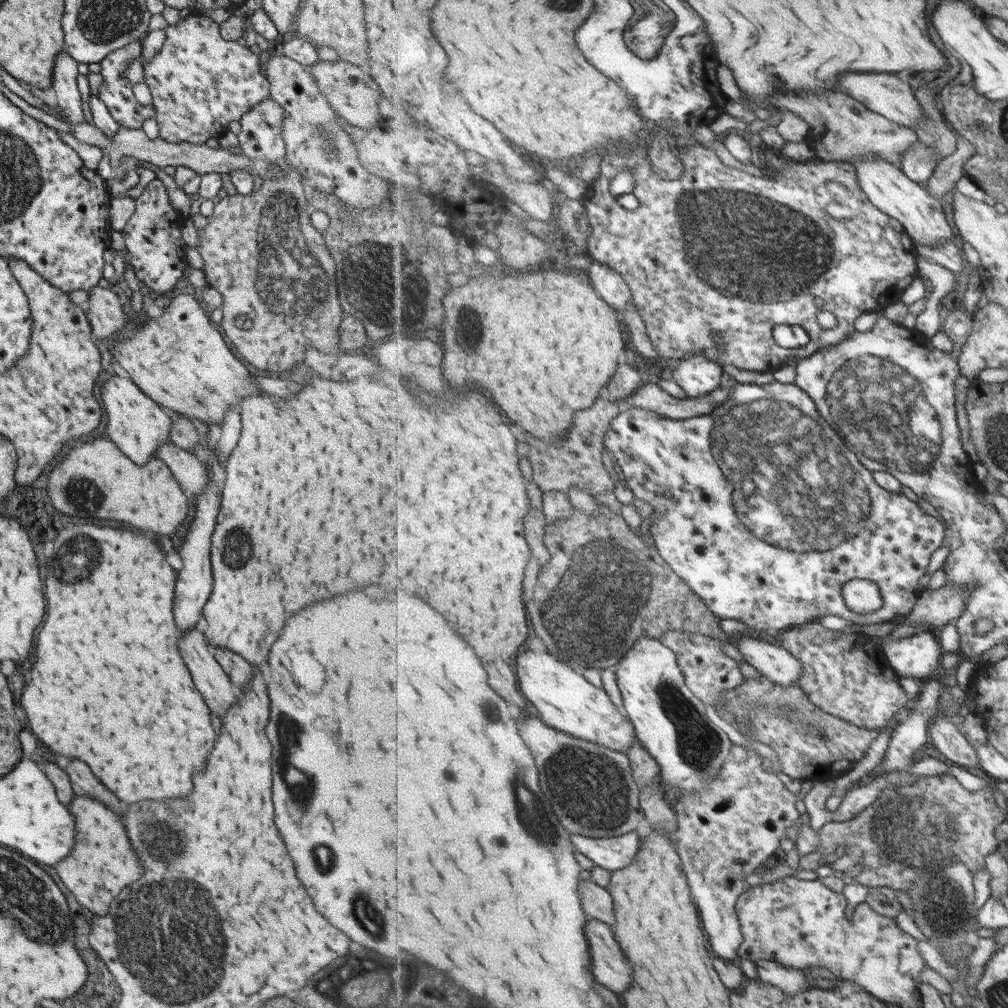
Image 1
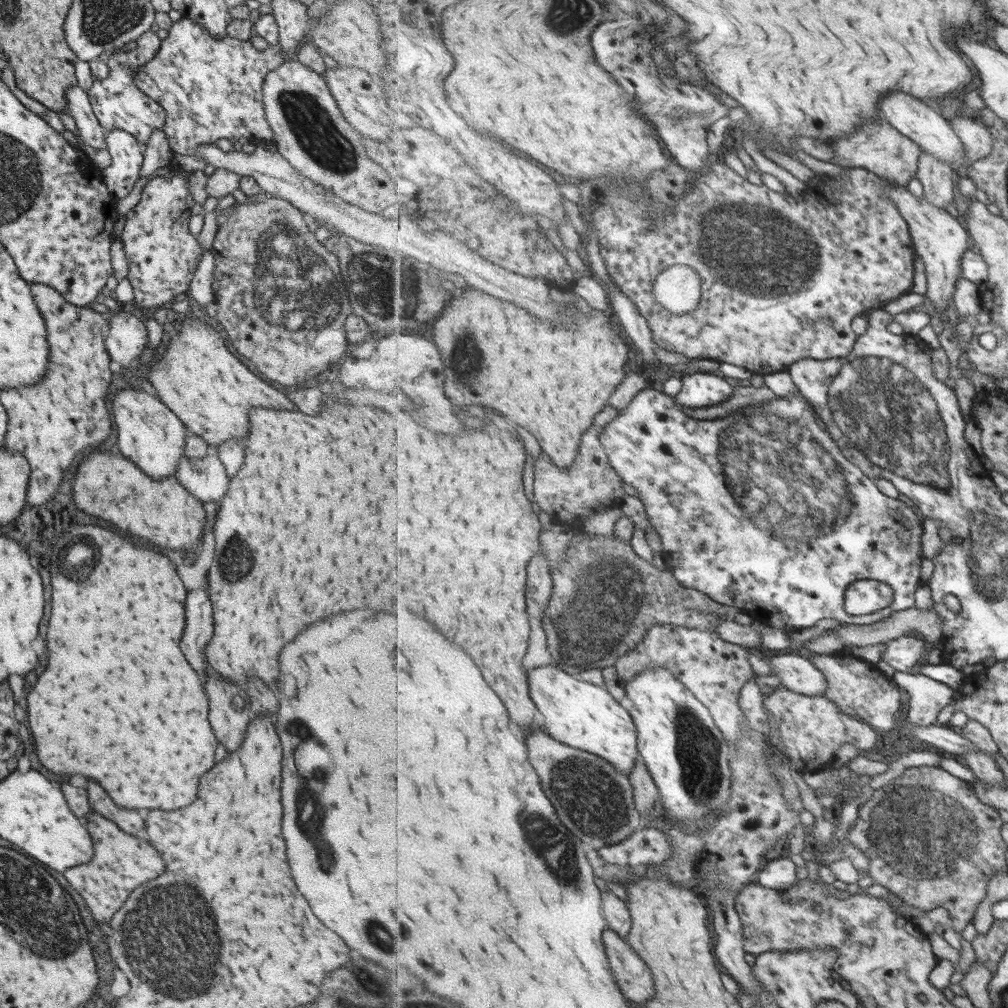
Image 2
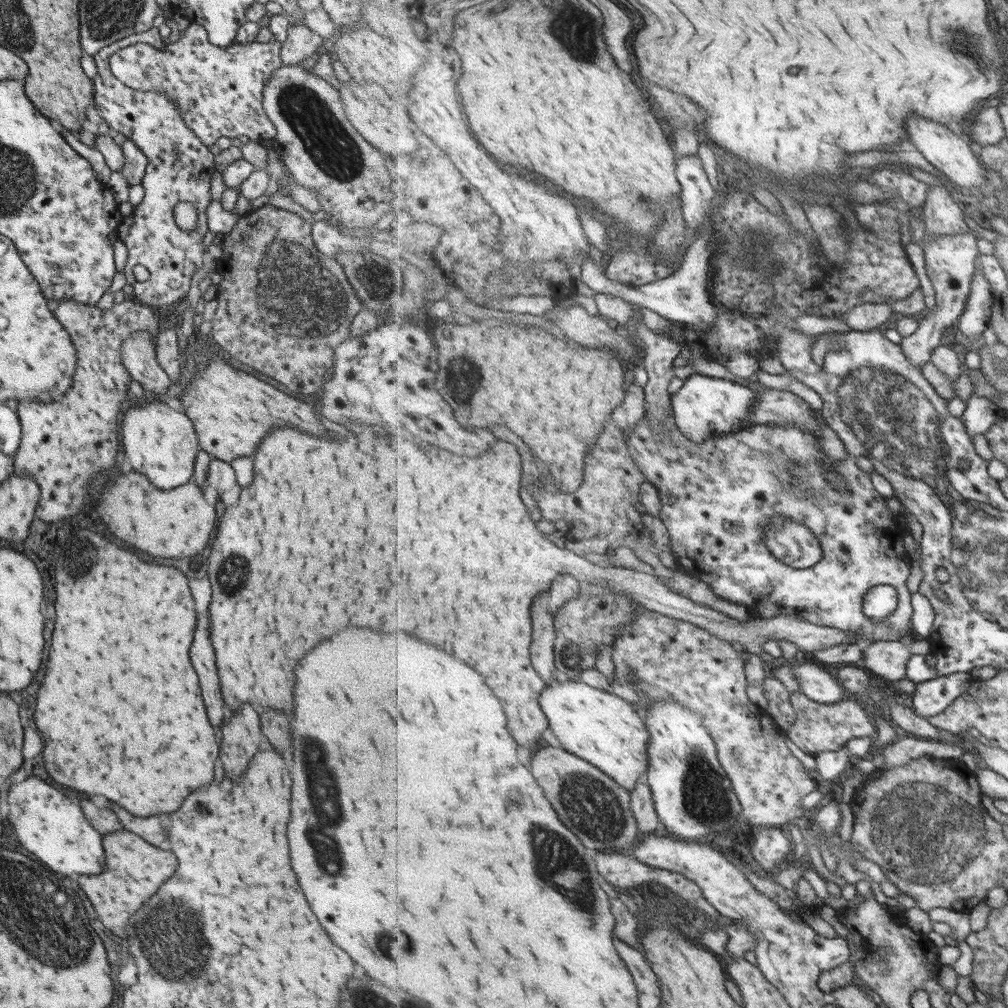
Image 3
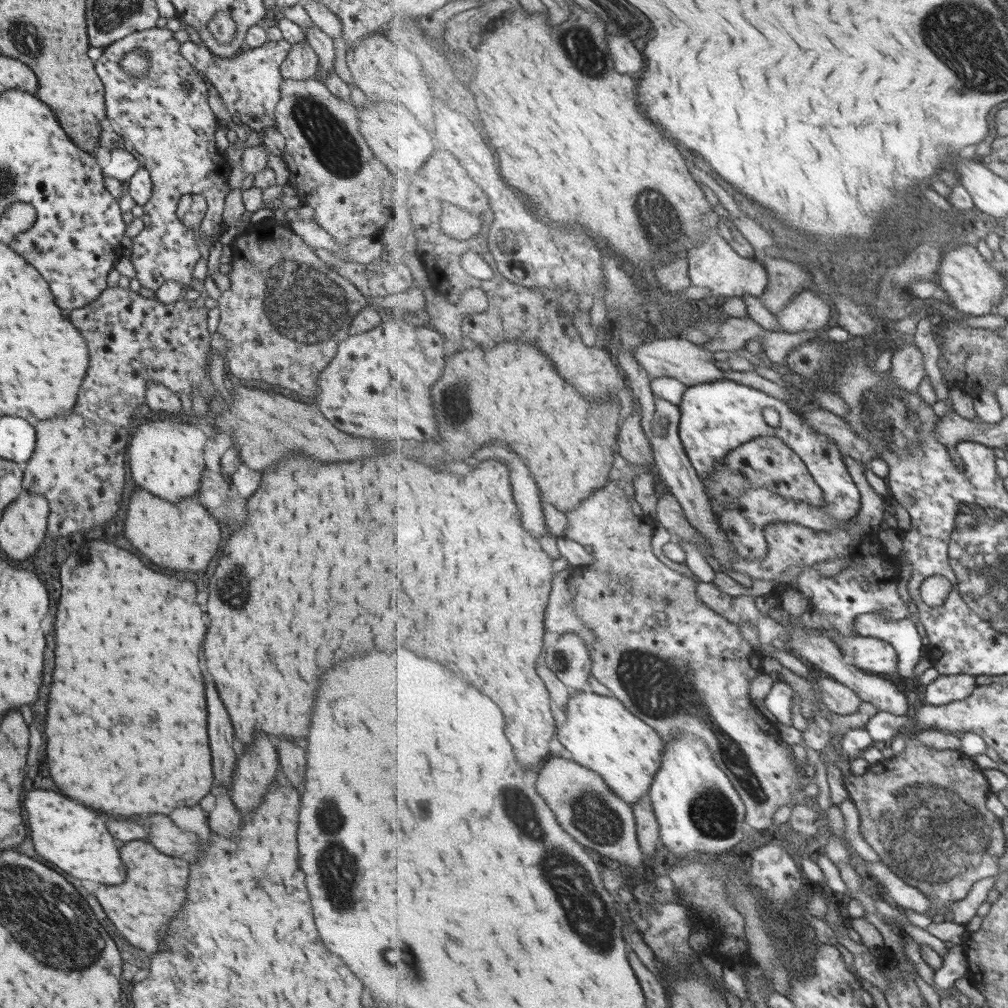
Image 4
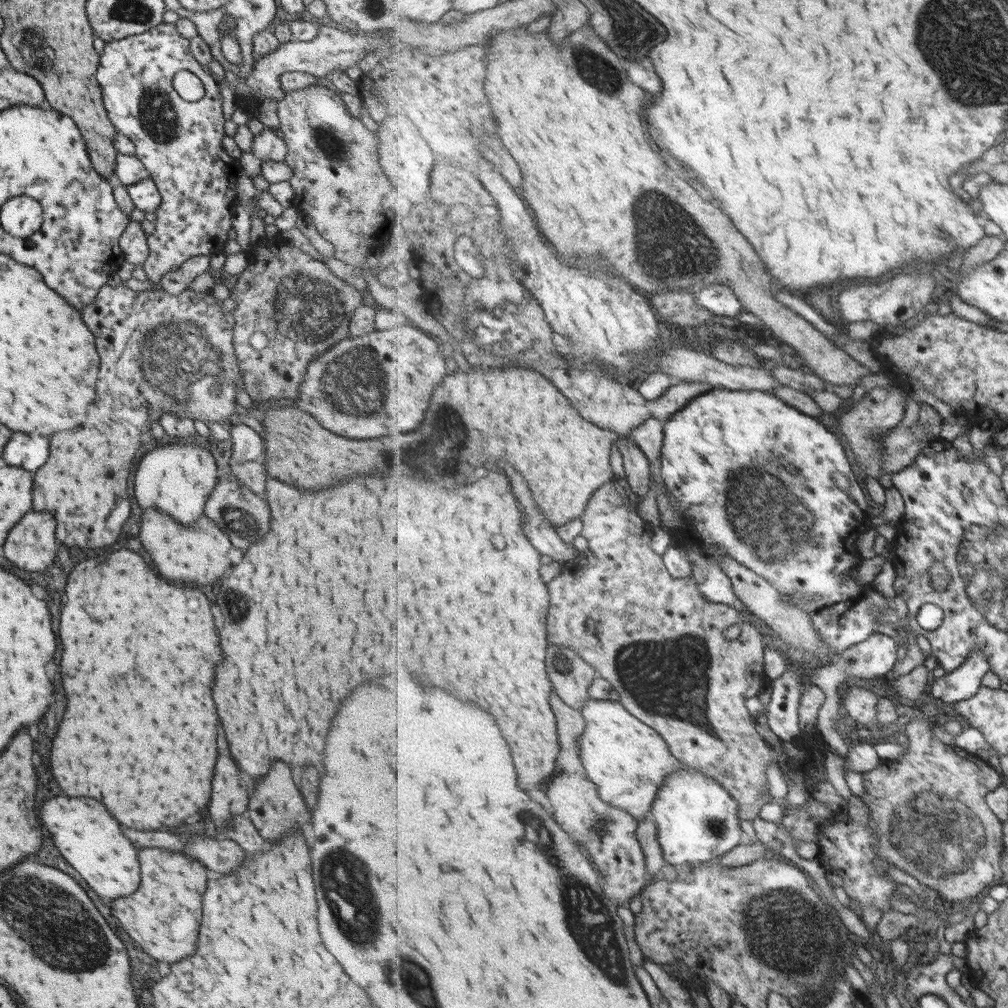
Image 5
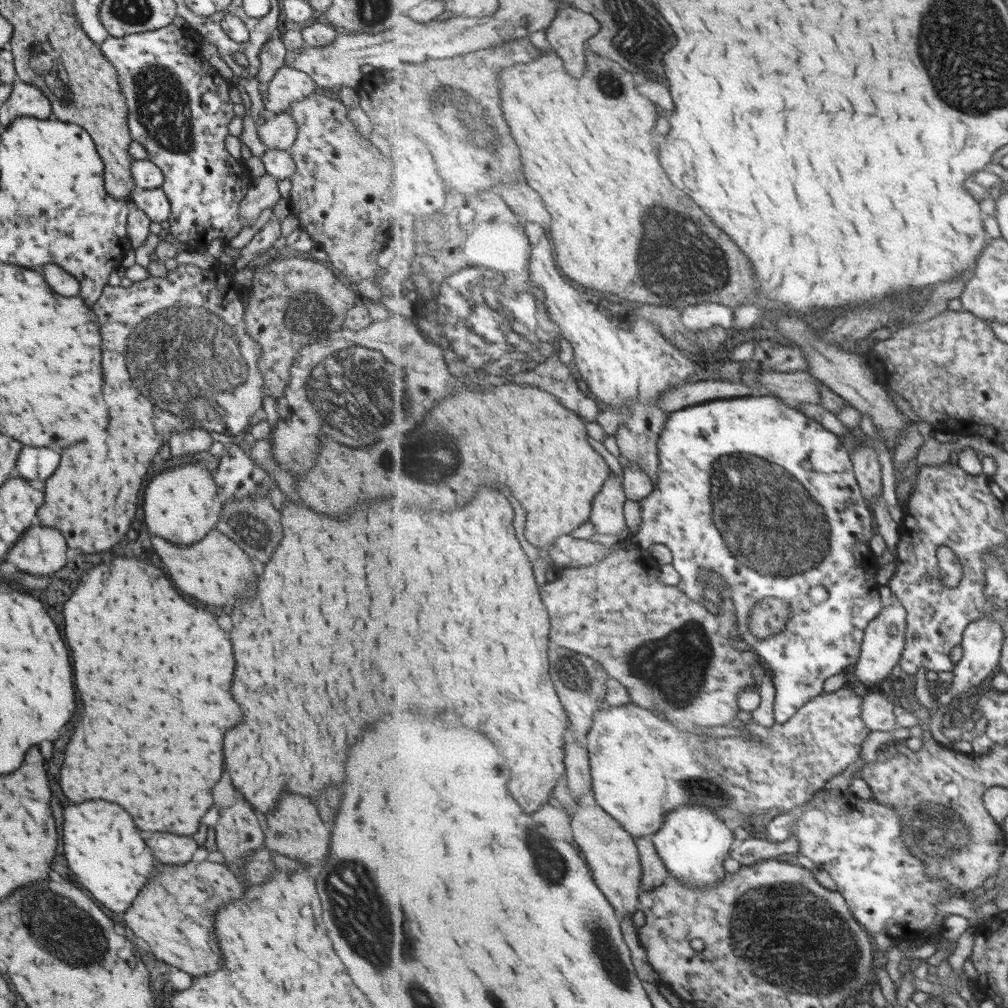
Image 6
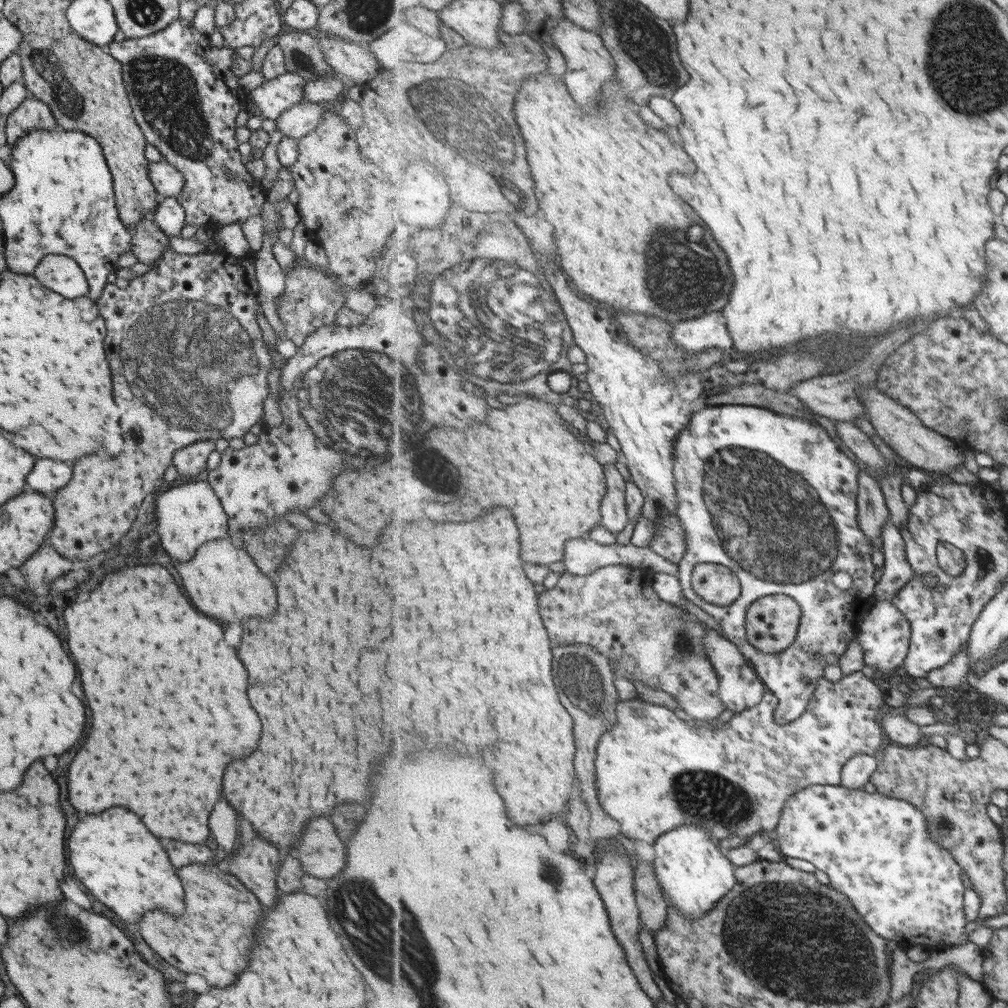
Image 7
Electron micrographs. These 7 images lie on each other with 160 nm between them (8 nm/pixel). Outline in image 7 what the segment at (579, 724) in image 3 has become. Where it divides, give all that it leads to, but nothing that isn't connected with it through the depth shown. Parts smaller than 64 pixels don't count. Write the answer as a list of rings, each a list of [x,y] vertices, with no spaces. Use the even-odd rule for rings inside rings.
[[[863,671],[844,675],[839,681],[835,682],[822,678],[803,716],[786,725],[782,725],[776,721],[776,706],[779,700],[775,693],[767,690],[763,700],[757,706],[733,715],[721,729],[701,727],[700,723],[698,723],[698,729],[694,728],[693,725],[690,726],[687,724],[687,720],[683,721],[683,716],[679,711],[669,710],[665,706],[645,702],[639,694],[636,694],[633,699],[621,700],[621,704],[617,706],[617,718],[619,718],[619,722],[617,722],[617,726],[613,726],[613,730],[603,733],[601,746],[597,748],[597,754],[599,754],[597,756],[597,778],[599,778],[597,780],[597,788],[599,788],[601,804],[603,804],[603,808],[607,810],[607,813],[613,819],[621,822],[620,832],[625,837],[644,840],[652,845],[656,843],[656,840],[662,834],[677,830],[681,828],[680,826],[686,824],[701,824],[701,826],[713,830],[713,834],[717,834],[717,838],[721,838],[721,840],[733,838],[733,836],[751,836],[751,834],[755,834],[754,838],[757,838],[760,832],[773,835],[780,825],[782,812],[784,812],[786,804],[802,788],[804,789],[813,785],[839,786],[842,781],[843,767],[855,755],[865,753],[880,756],[887,738],[882,725],[882,718],[887,713],[886,710],[881,708],[885,704],[885,698],[881,694],[882,689],[879,688],[878,684],[875,684],[875,680],[871,682]]]

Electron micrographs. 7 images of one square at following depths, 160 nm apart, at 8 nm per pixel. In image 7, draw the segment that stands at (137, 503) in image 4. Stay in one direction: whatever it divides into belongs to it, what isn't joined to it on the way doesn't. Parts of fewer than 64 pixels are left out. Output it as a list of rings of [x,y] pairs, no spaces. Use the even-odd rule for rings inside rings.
[[[229,536],[204,542],[195,549],[191,560],[173,560],[173,564],[181,578],[183,590],[201,612],[225,622],[239,622],[245,616],[269,618],[269,614],[273,614],[271,610],[275,606],[275,594],[271,582],[245,550],[231,544]]]

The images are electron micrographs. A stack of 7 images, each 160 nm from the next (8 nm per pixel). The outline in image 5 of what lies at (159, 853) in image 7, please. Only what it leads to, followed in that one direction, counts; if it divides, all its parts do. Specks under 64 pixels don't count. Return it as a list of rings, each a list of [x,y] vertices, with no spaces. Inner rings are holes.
[[[55,796],[47,798],[39,806],[39,820],[63,860],[79,872],[87,886],[101,898],[113,900],[125,894],[131,894],[139,882],[139,866],[135,848],[127,838],[121,836],[119,824],[109,816],[109,812],[89,800],[89,798],[65,798]]]

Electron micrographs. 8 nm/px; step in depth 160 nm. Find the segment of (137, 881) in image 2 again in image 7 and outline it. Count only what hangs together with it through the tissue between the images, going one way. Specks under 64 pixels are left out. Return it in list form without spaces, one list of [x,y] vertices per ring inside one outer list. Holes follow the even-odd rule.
[[[193,863],[183,866],[177,870],[177,878],[183,888],[185,912],[181,916],[171,916],[161,910],[145,912],[139,922],[139,934],[167,964],[181,964],[177,970],[199,974],[209,986],[229,986],[245,968],[247,948],[253,942],[251,928],[265,908],[231,873],[221,872],[217,865]]]

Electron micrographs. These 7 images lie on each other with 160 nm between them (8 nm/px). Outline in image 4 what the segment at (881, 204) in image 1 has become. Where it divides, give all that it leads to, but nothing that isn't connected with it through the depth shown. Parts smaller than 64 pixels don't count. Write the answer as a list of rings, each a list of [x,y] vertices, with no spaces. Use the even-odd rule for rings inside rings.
[[[962,243],[944,254],[938,268],[940,288],[949,295],[950,304],[965,316],[983,316],[997,313],[1004,297],[1006,274],[997,267],[996,261],[985,260],[977,251],[975,244]],[[917,344],[902,345],[892,356],[892,383],[897,383],[902,392],[915,394],[925,378],[925,354]]]

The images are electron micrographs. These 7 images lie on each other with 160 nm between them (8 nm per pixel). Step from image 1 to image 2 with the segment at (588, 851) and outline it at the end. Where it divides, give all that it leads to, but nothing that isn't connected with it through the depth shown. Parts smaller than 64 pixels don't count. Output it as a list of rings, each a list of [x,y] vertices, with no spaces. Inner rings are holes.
[[[647,824],[624,841],[598,848],[598,851],[611,864],[639,868],[665,864],[674,855],[674,844],[668,834]]]

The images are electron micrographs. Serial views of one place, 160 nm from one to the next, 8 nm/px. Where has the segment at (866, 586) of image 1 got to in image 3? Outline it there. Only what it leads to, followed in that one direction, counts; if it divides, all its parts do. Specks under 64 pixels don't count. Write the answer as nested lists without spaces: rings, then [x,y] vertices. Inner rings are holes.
[[[873,586],[865,596],[864,613],[874,625],[885,624],[898,607],[898,591],[891,586]]]

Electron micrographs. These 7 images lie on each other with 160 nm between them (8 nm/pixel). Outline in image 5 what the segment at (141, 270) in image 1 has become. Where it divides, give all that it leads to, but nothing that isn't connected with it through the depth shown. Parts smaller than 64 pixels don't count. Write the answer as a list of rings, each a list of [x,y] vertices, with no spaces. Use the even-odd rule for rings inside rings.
[[[161,22],[141,34],[104,43],[96,66],[96,82],[107,118],[119,134],[135,145],[134,155],[142,162],[160,196],[159,206],[154,212],[154,230],[146,235],[148,255],[139,266],[145,272],[146,280],[153,283],[158,283],[160,276],[183,264],[192,255],[223,251],[237,202],[236,178],[244,172],[238,159],[229,157],[221,144],[224,120],[218,80],[209,70],[189,70],[193,62],[195,59],[189,50],[185,50],[185,38],[177,33],[175,25]],[[182,70],[191,72],[200,80],[204,88],[200,100],[185,102],[175,93],[173,76]]]

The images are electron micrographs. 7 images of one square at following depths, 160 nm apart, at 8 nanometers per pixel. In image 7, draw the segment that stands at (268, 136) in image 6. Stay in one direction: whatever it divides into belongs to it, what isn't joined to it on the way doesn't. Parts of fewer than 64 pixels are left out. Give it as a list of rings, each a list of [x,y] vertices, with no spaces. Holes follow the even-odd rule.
[[[309,102],[295,104],[274,120],[274,127],[283,137],[301,139],[316,127],[327,107],[329,105]]]

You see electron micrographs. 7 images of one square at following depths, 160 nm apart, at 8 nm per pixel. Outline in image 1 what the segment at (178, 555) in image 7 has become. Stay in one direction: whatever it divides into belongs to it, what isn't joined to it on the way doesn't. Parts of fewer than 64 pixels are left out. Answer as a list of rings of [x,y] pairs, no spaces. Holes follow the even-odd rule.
[[[113,375],[103,382],[100,388],[101,404],[105,411],[105,432],[107,439],[127,457],[131,462],[144,465],[149,457],[155,457],[156,448],[165,441],[169,441],[168,432],[171,426],[169,415],[165,409],[153,402],[142,393],[136,384],[128,378]]]

